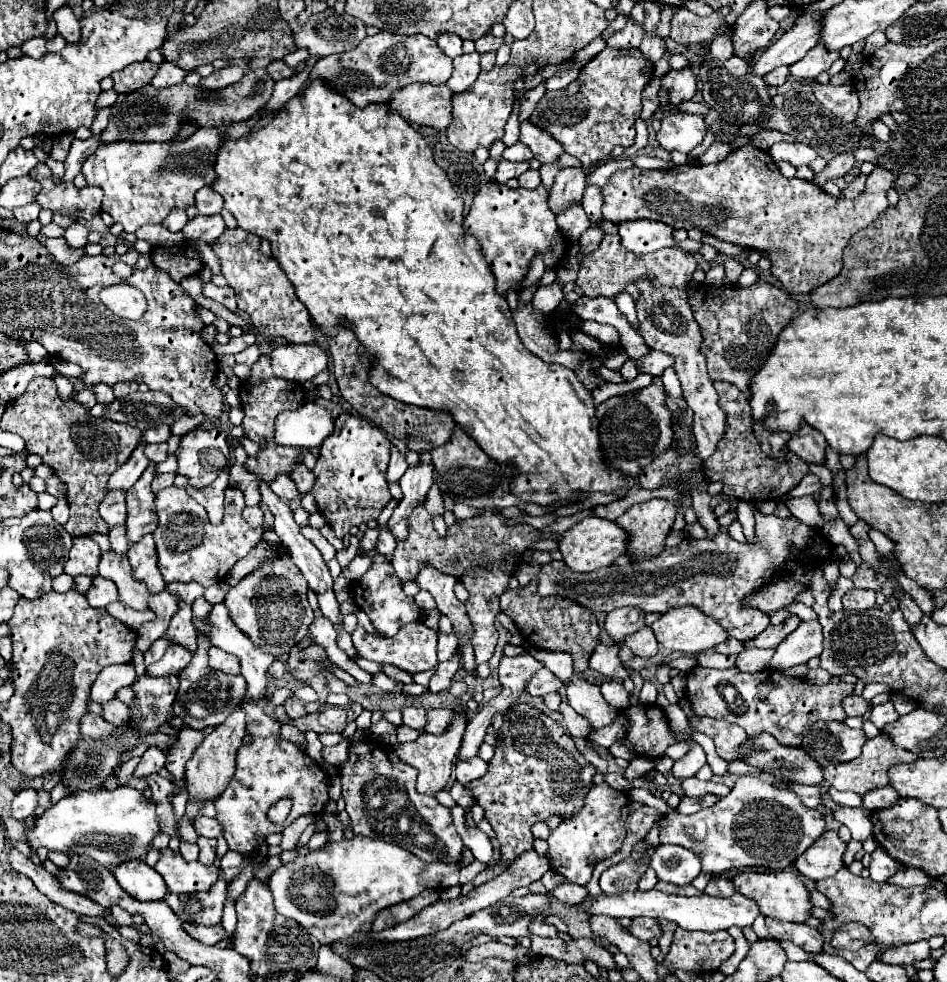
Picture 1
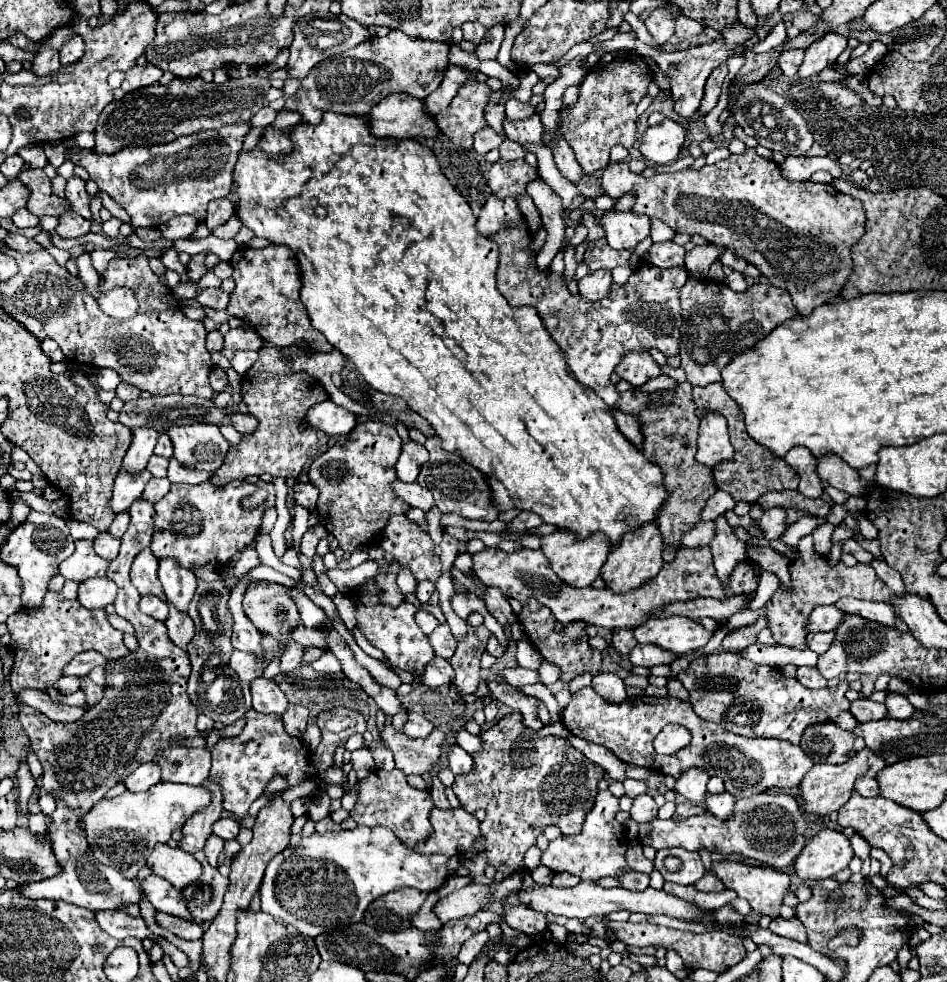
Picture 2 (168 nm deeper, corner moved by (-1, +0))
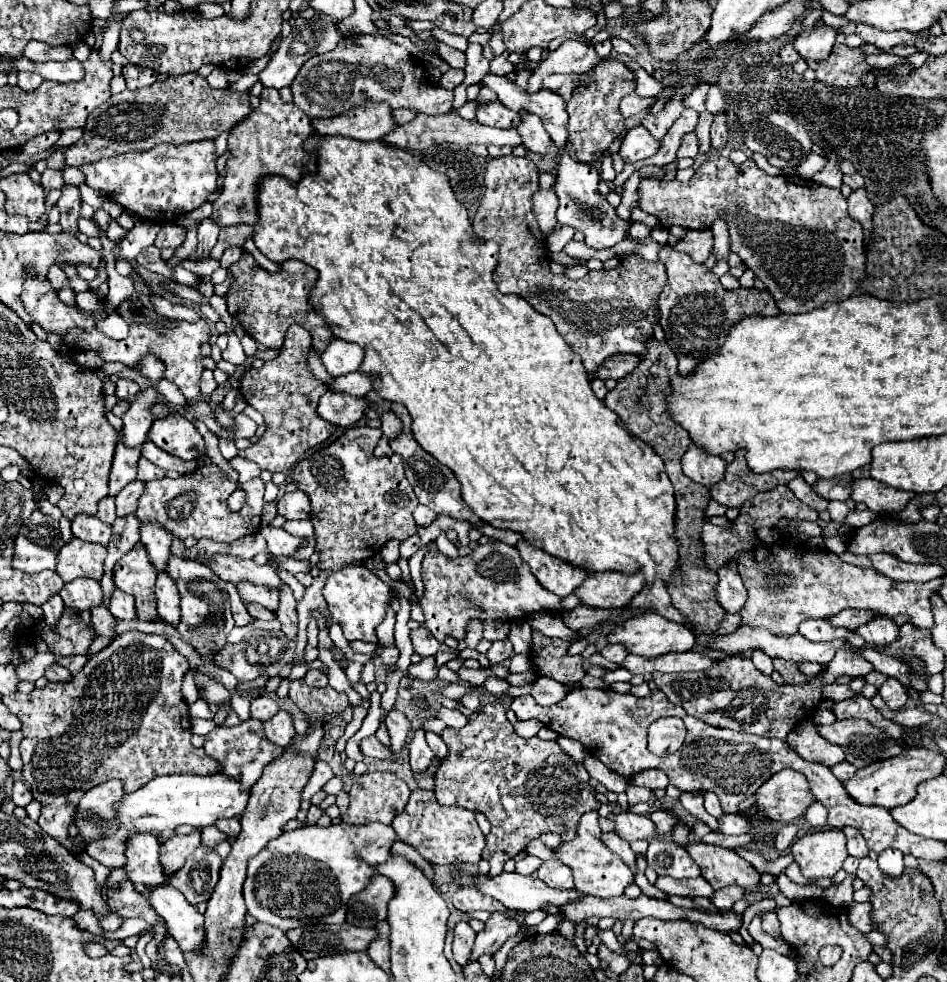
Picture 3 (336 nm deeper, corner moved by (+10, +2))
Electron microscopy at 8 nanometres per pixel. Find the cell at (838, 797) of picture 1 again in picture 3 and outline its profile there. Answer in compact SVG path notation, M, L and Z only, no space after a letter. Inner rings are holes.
M813 803L807 811L805 811L805 819L811 827L815 829L821 829L825 827L825 809L819 805L819 803Z

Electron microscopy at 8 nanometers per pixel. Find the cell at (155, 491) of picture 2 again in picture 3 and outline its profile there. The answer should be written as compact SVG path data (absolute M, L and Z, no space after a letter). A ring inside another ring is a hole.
M133 481L129 483L117 497L115 497L115 505L117 505L117 517L125 517L125 515L133 515L137 511L137 499L141 497L143 491L141 481Z

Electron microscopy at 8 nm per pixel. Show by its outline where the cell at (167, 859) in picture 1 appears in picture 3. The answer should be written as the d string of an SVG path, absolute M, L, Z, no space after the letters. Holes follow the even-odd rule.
M139 833L139 835L133 835L125 841L125 857L127 857L127 863L123 865L125 873L127 873L127 879L131 883L143 883L147 887L157 887L157 885L163 885L167 883L167 875L163 873L163 867L161 867L161 861L159 861L159 841L155 835L151 833Z

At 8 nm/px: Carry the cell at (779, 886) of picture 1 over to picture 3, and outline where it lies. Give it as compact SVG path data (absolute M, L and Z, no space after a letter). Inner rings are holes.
M689 843L685 849L701 867L701 875L713 889L739 885L745 891L751 891L759 885L761 875L757 873L757 869L741 859L733 849L705 843Z

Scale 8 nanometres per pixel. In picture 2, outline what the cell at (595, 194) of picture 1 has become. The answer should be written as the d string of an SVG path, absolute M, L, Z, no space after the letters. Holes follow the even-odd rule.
M636 51L604 53L580 83L578 101L570 109L558 111L560 135L574 149L584 175L594 175L598 169L606 169L610 163L610 149L614 145L620 143L626 149L634 147L638 119L636 105L648 93L652 77L648 63Z

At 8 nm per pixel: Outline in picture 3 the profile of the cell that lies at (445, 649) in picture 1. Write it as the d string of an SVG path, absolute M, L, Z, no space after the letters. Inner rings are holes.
M417 627L411 631L411 643L413 643L415 653L419 653L421 657L431 657L439 651L437 639L433 639L433 635L425 631L425 627Z

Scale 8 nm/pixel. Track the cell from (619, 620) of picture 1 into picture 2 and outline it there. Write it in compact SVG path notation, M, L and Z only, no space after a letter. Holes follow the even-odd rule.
M624 627L624 629L618 629L614 635L612 635L612 647L614 647L614 651L618 651L618 653L630 653L630 649L636 645L638 641L636 641L636 637L634 637L634 631L632 629L628 629L628 627Z

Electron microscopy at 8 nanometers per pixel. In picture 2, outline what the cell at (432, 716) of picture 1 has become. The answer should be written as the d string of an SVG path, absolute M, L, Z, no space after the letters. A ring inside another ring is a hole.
M408 713L408 721L404 725L404 733L408 737L428 737L428 733L434 729L434 725L422 717L420 713Z

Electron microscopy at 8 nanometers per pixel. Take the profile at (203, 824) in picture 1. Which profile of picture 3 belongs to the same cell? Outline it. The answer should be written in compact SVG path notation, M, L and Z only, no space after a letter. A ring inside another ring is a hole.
M221 819L221 823L217 823L217 827L227 833L229 837L237 837L241 833L241 823L239 819Z

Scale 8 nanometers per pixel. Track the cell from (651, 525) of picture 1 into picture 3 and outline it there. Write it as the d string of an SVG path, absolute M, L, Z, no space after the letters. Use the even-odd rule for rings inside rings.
M641 573L637 575L587 575L581 587L577 587L575 595L587 607L595 609L623 609L629 601L643 589L645 579Z

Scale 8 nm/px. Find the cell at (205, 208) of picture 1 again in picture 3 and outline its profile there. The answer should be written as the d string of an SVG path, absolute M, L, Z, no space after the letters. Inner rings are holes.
M203 219L203 221L199 223L199 227L197 227L197 231L199 231L199 245L197 245L197 249L189 255L189 259L193 259L193 261L197 261L197 259L207 259L209 253L211 253L211 249L215 247L217 235L219 235L217 225L209 223L209 219Z

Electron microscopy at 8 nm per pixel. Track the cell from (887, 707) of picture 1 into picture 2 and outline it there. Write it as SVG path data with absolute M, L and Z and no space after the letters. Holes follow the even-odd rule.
M888 691L888 697L886 697L884 703L886 703L886 709L888 709L888 717L892 717L892 719L908 719L914 713L914 707L900 693Z

